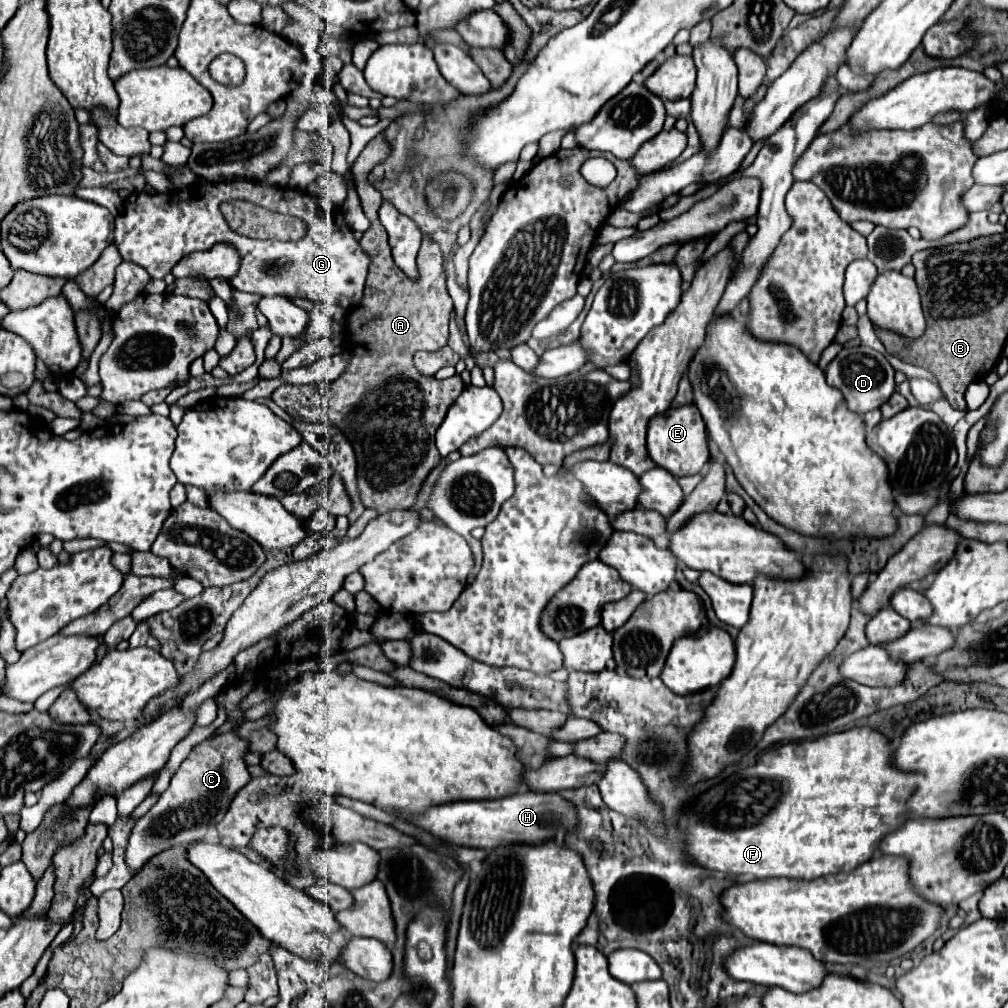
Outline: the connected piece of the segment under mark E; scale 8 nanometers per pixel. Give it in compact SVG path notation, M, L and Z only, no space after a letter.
M694 405L670 407L666 413L652 417L652 423L648 425L648 455L658 467L670 471L674 477L700 473L710 453L706 445L706 427L698 409Z

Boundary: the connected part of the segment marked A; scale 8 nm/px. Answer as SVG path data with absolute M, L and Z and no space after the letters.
M378 133L360 153L352 167L352 175L356 181L356 191L362 201L364 215L370 221L370 229L362 235L360 247L370 257L370 269L366 277L366 287L360 305L348 311L346 325L344 325L344 341L346 353L350 355L346 371L332 383L318 383L318 385L294 385L284 383L274 391L274 403L282 407L292 419L306 421L306 423L332 423L338 427L344 437L350 441L358 461L358 491L364 507L376 509L378 513L390 513L408 509L416 501L416 493L426 479L426 475L440 463L440 453L434 445L434 433L446 415L446 409L454 403L458 393L462 393L464 383L462 379L436 379L422 375L414 365L416 351L434 351L444 347L448 341L448 321L454 311L452 299L446 291L446 279L442 269L442 251L440 245L424 235L422 247L418 251L418 281L412 281L392 259L386 229L382 229L378 221L378 209L382 205L380 193L368 183L370 171L388 159L392 153L390 143L386 141L384 133Z

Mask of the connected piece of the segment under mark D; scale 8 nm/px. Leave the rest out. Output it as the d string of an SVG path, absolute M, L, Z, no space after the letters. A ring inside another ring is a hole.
M866 345L842 349L834 357L834 361L828 365L826 381L832 387L842 391L848 409L858 413L858 415L864 415L864 413L868 413L872 409L878 409L882 403L886 403L890 399L890 395L896 389L892 365L886 361L886 357L882 353L878 353L878 351L874 351L874 349L866 347Z

